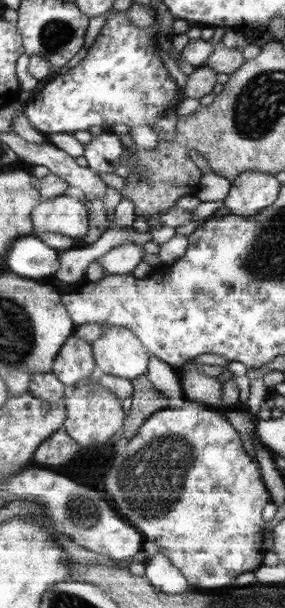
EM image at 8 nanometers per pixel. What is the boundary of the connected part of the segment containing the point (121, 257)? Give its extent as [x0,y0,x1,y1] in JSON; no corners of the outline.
[97,241,144,276]

